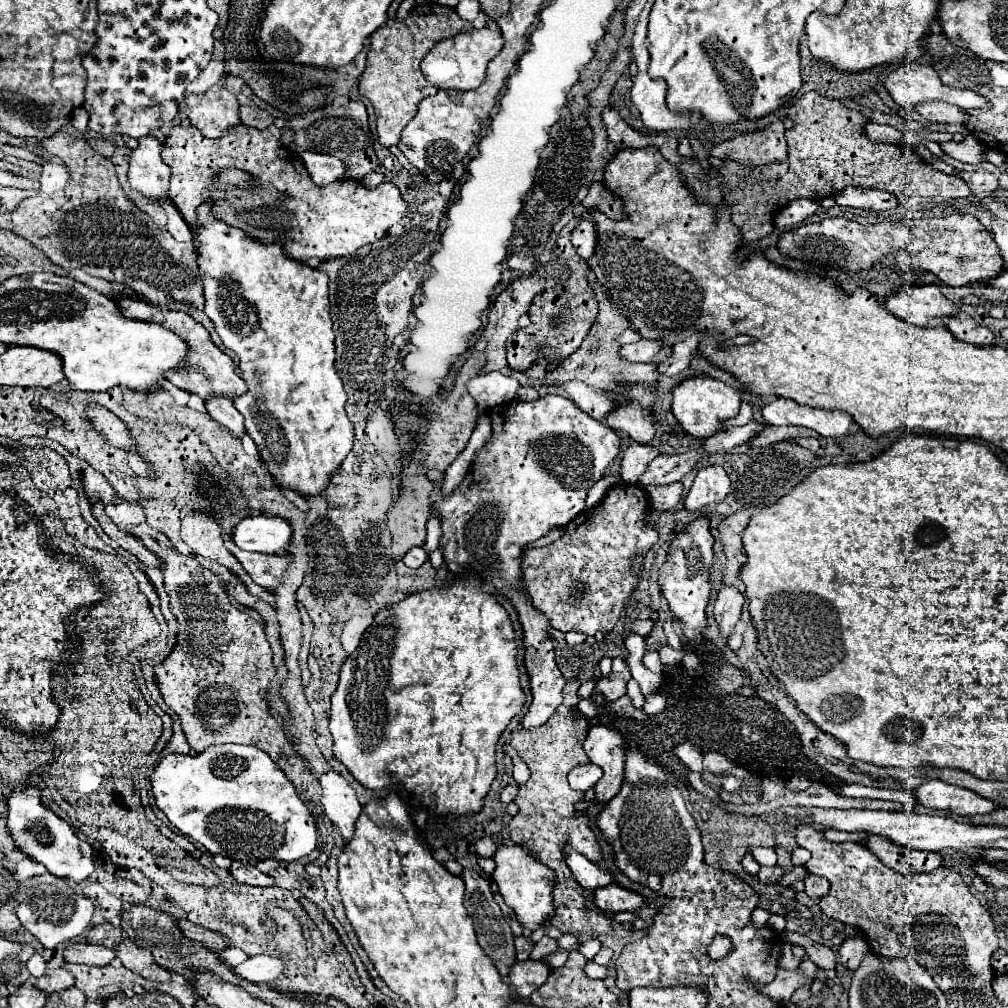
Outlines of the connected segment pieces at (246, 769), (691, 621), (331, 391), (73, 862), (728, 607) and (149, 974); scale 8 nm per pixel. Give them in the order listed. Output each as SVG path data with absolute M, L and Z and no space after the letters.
M223 744L209 746L201 754L167 754L151 774L151 790L157 808L167 820L185 836L197 840L209 854L221 854L231 860L257 864L271 858L293 862L315 850L317 830L315 820L303 800L297 796L293 784L277 768L277 764L255 746Z
M697 518L683 532L675 536L671 542L667 562L659 572L659 586L663 596L669 602L669 608L675 618L683 622L683 632L687 638L695 638L697 634L705 632L705 606L709 602L709 572L713 562L713 536L709 532L709 518Z
M205 202L199 210L197 210L197 216L199 216L199 222L203 228L193 228L195 232L195 238L199 240L201 246L197 246L199 250L199 274L201 274L201 280L203 280L203 290L205 290L205 314L213 320L215 324L215 330L219 334L219 338L223 340L223 344L235 352L239 356L239 370L241 370L241 378L245 380L247 384L247 392L241 394L241 396L235 396L235 408L243 414L245 418L245 430L247 434L255 440L257 448L259 448L259 456L261 460L265 462L269 474L281 482L283 488L291 488L299 494L307 494L307 496L313 496L313 494L319 494L321 490L325 490L331 474L335 474L341 466L341 462L345 460L345 456L351 452L351 446L353 446L353 424L351 420L347 418L347 412L345 412L345 402L347 402L347 394L343 390L343 382L341 378L337 376L337 370L335 370L335 334L331 330L331 314L329 314L329 288L327 288L327 274L321 272L321 270L315 270L315 268L309 268L305 264L299 264L291 258L287 258L283 254L283 248L277 246L277 244L261 244L261 242L255 242L253 238L249 238L243 230L233 230L231 226L225 226L225 222L221 220L215 220L213 214L211 214L211 204Z
M27 786L23 792L11 792L7 796L7 830L23 854L33 862L43 864L53 876L67 878L73 882L83 882L93 872L93 848L87 842L81 842L71 826L53 814L41 804L41 792L37 786Z
M723 586L721 592L717 594L713 616L715 616L717 624L719 624L719 630L721 630L725 640L729 640L735 624L739 622L743 602L745 602L745 598L743 598L743 594L737 588Z
M129 938L121 940L115 946L115 952L117 952L117 958L121 960L121 964L125 968L129 968L131 972L135 972L147 980L153 980L153 982L169 980L169 972L165 968L157 966L153 962L153 956L149 954L149 950L139 948L133 940L129 940Z

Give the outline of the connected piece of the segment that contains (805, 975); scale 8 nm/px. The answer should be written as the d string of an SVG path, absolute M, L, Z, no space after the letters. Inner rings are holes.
M803 960L801 964L801 970L799 972L789 972L789 970L779 970L775 980L769 982L769 984L755 984L753 988L759 990L763 996L771 998L773 1002L777 1004L787 1004L791 994L801 988L807 980L813 980L815 974L817 974L817 966L811 962L811 960Z

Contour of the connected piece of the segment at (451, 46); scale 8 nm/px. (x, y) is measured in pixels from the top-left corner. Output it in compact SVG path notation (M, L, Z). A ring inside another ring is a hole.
M485 26L481 30L473 28L469 32L455 34L451 38L439 40L437 46L433 46L433 50L421 62L421 72L437 88L445 88L445 90L447 88L451 88L451 90L473 90L473 88L483 84L487 62L501 52L503 42L505 40L503 40L499 28L493 28L493 26Z

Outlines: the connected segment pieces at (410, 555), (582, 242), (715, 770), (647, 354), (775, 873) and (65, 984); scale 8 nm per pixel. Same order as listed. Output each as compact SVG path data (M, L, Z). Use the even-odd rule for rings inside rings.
M413 548L413 550L409 550L407 554L405 554L405 558L403 558L403 562L405 562L405 566L409 566L409 568L421 568L425 562L427 562L427 552L423 550L423 548Z
M581 218L579 226L573 228L571 232L571 244L575 246L577 256L589 260L595 250L595 232L593 232L593 220Z
M709 752L703 756L704 769L712 774L723 774L734 765L734 762L718 752Z
M639 340L635 344L625 344L619 348L619 356L627 362L649 362L661 348L657 340Z
M761 866L761 870L757 872L757 878L759 878L761 882L765 882L765 884L775 884L775 882L781 880L781 876L783 876L783 870L781 870L779 866L773 866L773 868Z
M57 968L57 970L47 970L41 978L37 978L35 986L39 990L45 990L47 994L51 992L61 992L61 990L67 990L75 984L75 978L69 970L65 968Z

